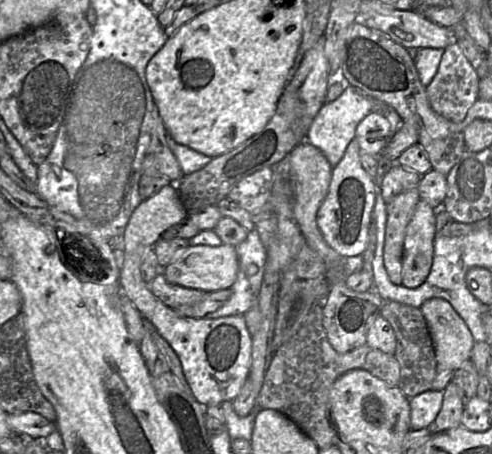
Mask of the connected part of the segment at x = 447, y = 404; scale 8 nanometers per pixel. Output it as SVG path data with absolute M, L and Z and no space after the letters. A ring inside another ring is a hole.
M450 381L443 389L442 405L432 425L432 432L443 433L460 426L463 408L458 389Z

